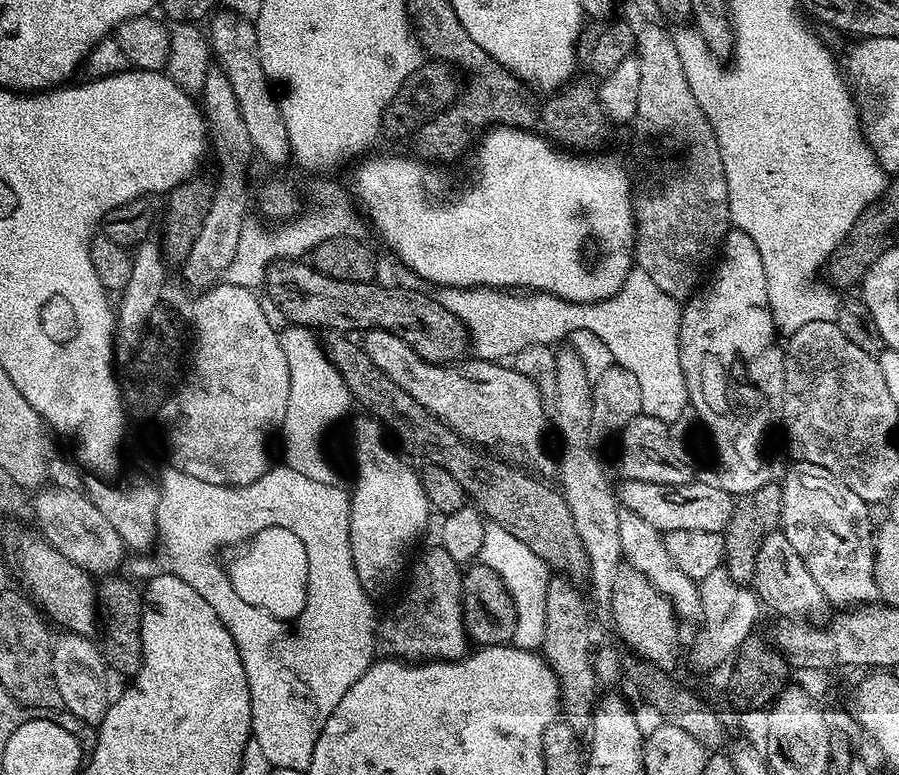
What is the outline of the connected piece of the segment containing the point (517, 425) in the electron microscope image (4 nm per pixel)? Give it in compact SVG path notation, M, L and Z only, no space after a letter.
M369 328L363 336L362 347L370 362L374 362L382 374L398 382L414 402L426 406L430 414L451 426L459 436L488 450L495 449L495 444L509 448L511 459L525 465L536 464L543 458L544 431L550 428L549 413L548 416L544 413L546 402L541 398L538 386L534 386L534 382L515 366L503 368L503 363L479 358L465 359L460 363L431 364L402 342L402 338L386 330Z

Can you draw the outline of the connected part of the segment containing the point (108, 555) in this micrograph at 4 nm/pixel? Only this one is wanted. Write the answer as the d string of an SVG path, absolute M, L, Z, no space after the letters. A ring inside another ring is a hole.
M45 486L36 497L31 497L30 512L36 515L35 527L39 535L48 541L62 558L70 558L89 574L103 578L115 573L124 560L126 549L122 538L114 531L114 526L106 522L106 517L96 509L83 491ZM97 572L97 573L96 573Z

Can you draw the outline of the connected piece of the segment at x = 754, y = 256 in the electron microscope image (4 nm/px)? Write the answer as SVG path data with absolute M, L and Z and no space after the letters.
M729 230L724 236L724 243L718 253L718 259L715 261L711 272L707 277L707 280L709 279L708 285L706 285L706 280L706 283L699 291L689 296L680 313L680 357L682 358L682 374L686 378L688 398L691 407L696 409L699 423L703 425L703 427L705 424L705 426L708 427L709 434L712 435L712 448L716 451L715 483L719 484L722 490L729 492L733 498L739 498L770 483L770 476L768 476L767 470L764 469L763 462L760 461L760 443L763 442L764 435L768 432L768 427L774 422L776 424L777 421L781 419L781 408L783 406L784 349L780 344L776 345L778 333L776 330L776 323L772 321L772 311L768 305L768 295L766 294L766 270L762 270L762 258L758 255L758 246L754 246L754 238L750 238L750 234L746 234L739 230Z

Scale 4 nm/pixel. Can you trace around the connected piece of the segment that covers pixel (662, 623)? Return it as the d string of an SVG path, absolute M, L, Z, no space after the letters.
M622 566L614 578L614 594L610 605L612 620L620 636L633 648L635 655L657 667L672 670L680 656L681 621L665 598L638 569Z

